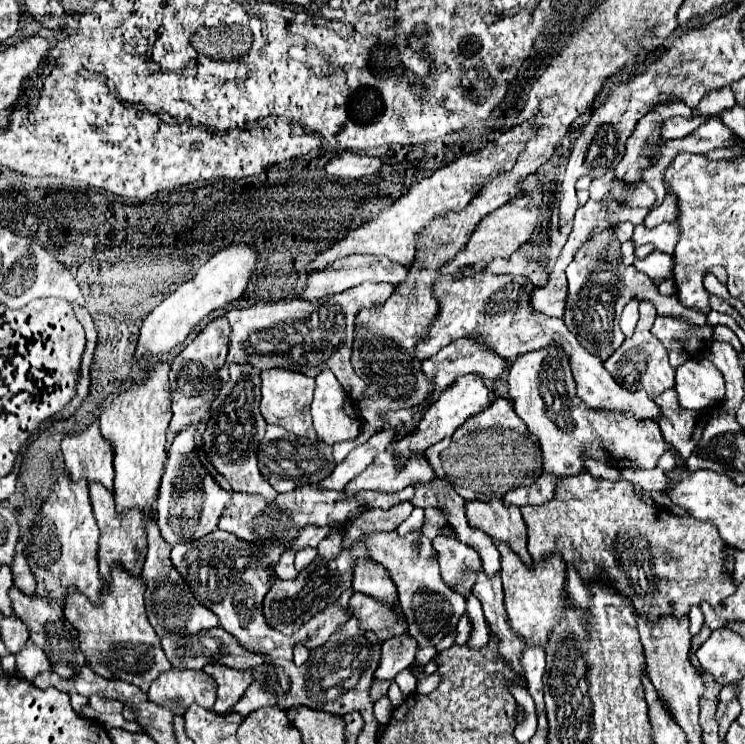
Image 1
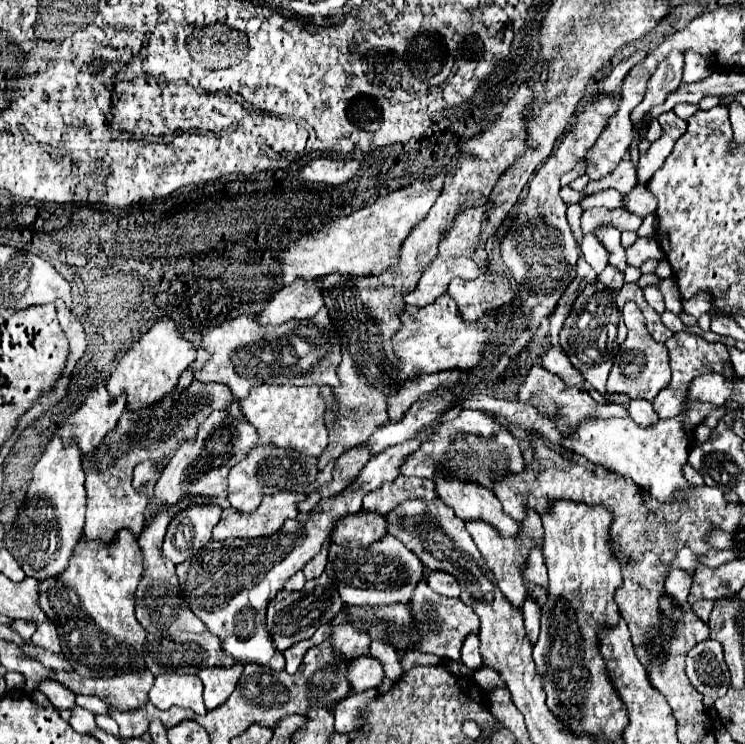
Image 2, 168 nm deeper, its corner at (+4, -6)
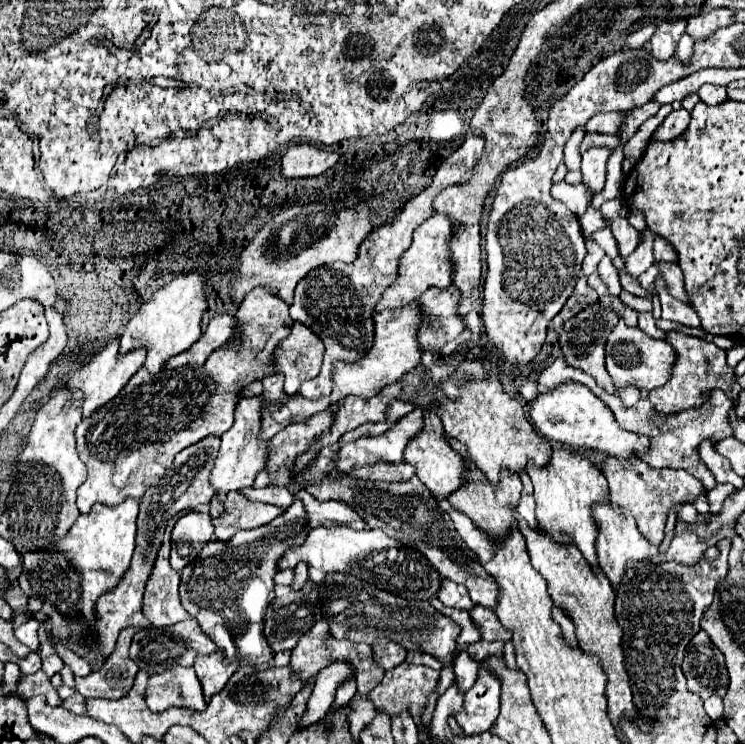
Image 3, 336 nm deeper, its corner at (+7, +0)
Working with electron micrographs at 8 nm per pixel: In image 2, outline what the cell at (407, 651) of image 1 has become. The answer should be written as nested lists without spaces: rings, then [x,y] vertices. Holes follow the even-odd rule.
[[[359,657],[351,661],[351,667],[347,671],[347,681],[351,683],[351,695],[361,693],[371,687],[379,687],[383,681],[383,667],[377,659],[369,657]]]

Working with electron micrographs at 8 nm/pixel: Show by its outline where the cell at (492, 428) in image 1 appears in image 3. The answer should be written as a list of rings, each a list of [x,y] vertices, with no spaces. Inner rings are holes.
[[[436,405],[416,407],[412,413],[402,417],[390,431],[380,437],[360,437],[354,443],[346,443],[340,447],[338,471],[348,473],[354,467],[374,465],[374,463],[400,463],[404,461],[404,449],[408,441],[420,433],[424,427],[424,415],[430,411],[438,411]]]

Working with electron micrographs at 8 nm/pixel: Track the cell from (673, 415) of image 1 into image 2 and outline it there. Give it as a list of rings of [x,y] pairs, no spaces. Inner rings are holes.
[[[645,399],[625,401],[623,407],[625,407],[625,411],[629,413],[629,417],[631,417],[635,423],[639,423],[641,427],[647,427],[647,425],[653,425],[653,423],[659,421],[659,417],[657,417],[657,413],[653,411],[651,403],[645,401]]]

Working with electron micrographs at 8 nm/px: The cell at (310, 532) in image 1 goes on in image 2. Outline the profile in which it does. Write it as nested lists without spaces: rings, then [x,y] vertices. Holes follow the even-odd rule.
[[[427,433],[371,457],[363,471],[359,471],[355,477],[355,483],[347,487],[347,491],[319,501],[317,509],[299,513],[297,519],[287,519],[287,523],[283,523],[275,535],[259,539],[227,539],[223,543],[209,541],[195,557],[177,565],[177,577],[185,595],[185,603],[205,623],[205,627],[221,639],[221,647],[227,655],[243,665],[259,663],[274,671],[285,669],[284,656],[277,651],[265,627],[267,603],[275,597],[277,591],[283,589],[291,575],[295,575],[309,559],[319,553],[321,545],[329,539],[333,525],[343,515],[357,513],[363,507],[361,499],[365,493],[375,491],[381,487],[381,483],[393,481],[399,475],[399,465],[403,459],[413,453],[425,437]]]

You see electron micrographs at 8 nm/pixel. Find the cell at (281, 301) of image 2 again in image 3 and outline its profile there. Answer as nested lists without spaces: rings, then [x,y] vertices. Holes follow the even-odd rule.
[[[262,287],[252,289],[244,297],[236,319],[242,327],[242,341],[232,341],[232,345],[218,349],[202,367],[164,369],[164,373],[156,375],[140,369],[120,397],[114,397],[88,421],[80,421],[76,443],[80,459],[88,469],[86,481],[78,487],[78,509],[82,513],[88,513],[88,507],[94,503],[114,507],[128,497],[140,499],[164,477],[182,449],[208,435],[222,435],[232,427],[240,391],[272,373],[268,371],[272,349],[288,337],[294,325],[288,315],[288,303],[272,289]]]

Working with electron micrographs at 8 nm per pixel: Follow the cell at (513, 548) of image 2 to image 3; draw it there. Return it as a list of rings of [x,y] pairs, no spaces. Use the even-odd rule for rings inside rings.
[[[450,439],[450,445],[454,445],[454,449],[458,449],[464,455],[464,459],[468,461],[468,485],[464,485],[464,489],[458,489],[454,493],[454,497],[448,501],[452,501],[454,509],[468,515],[474,521],[474,525],[478,525],[484,533],[488,533],[488,537],[494,537],[496,541],[508,537],[512,521],[516,521],[514,513],[516,513],[520,493],[522,493],[520,477],[514,473],[504,473],[504,477],[500,477],[500,485],[496,485],[496,487],[488,485],[488,479],[484,477],[484,473],[478,473],[476,465],[470,461],[466,449],[462,445],[458,445],[458,441],[454,441],[454,439]]]

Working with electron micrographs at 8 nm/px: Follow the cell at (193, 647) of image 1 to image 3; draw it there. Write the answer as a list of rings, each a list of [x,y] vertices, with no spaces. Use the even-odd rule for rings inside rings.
[[[188,619],[188,621],[180,621],[176,625],[170,627],[150,627],[144,631],[138,631],[132,637],[132,645],[130,645],[130,657],[140,665],[140,669],[148,671],[150,675],[166,671],[174,665],[182,665],[188,667],[192,665],[196,655],[206,655],[206,653],[214,653],[218,651],[218,647],[214,645],[214,641],[200,629],[196,619]]]

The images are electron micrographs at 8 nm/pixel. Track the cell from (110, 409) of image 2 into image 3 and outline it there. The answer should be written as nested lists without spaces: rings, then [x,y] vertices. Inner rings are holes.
[[[114,339],[100,353],[96,353],[96,357],[86,367],[78,369],[66,385],[70,391],[80,389],[84,393],[82,417],[88,419],[92,413],[98,411],[98,407],[104,407],[106,403],[110,403],[124,389],[124,385],[130,381],[130,377],[142,367],[142,363],[144,363],[144,349],[136,349],[132,353],[126,353],[124,357],[118,357],[118,339]]]

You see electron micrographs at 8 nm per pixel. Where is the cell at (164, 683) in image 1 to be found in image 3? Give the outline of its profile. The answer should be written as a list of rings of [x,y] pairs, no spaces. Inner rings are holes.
[[[172,667],[152,675],[146,689],[146,703],[156,713],[168,707],[188,707],[194,711],[206,709],[200,681],[192,667]]]

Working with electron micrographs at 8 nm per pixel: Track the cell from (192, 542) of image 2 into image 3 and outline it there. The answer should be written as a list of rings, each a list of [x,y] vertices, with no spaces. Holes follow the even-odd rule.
[[[190,511],[178,519],[172,529],[172,549],[170,549],[170,565],[176,571],[182,571],[188,561],[192,561],[200,549],[214,539],[214,525],[210,513]]]

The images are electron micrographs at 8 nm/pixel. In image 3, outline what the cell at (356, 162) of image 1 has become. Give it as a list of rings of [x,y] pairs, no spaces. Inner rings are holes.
[[[292,145],[282,157],[284,177],[318,177],[338,163],[338,153],[328,153],[312,145]]]

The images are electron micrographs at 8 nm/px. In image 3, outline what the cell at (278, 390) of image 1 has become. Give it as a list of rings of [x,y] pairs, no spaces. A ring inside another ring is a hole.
[[[268,375],[268,377],[262,379],[262,393],[240,399],[240,403],[236,407],[234,425],[222,435],[220,453],[218,453],[216,463],[214,463],[214,469],[210,473],[210,481],[212,481],[218,497],[224,499],[230,491],[238,491],[238,489],[250,487],[252,481],[254,481],[254,477],[256,477],[256,473],[266,465],[268,451],[270,451],[270,441],[260,441],[260,419],[262,419],[262,411],[270,403],[288,401],[290,397],[300,397],[300,391],[294,393],[294,395],[286,395],[286,391],[282,389],[282,381],[284,379],[280,375]]]

